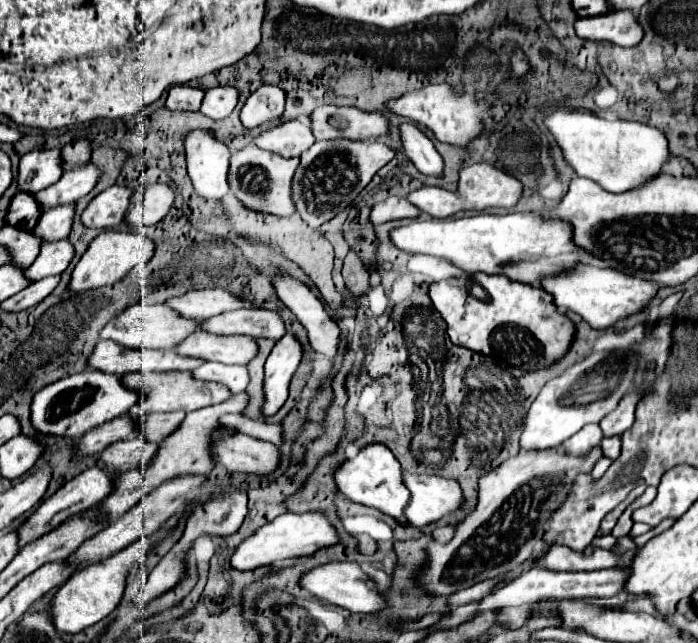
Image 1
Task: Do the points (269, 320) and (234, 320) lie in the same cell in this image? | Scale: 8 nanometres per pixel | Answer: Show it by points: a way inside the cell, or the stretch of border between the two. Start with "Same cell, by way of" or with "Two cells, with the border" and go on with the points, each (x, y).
Same cell, by way of (255, 314)

